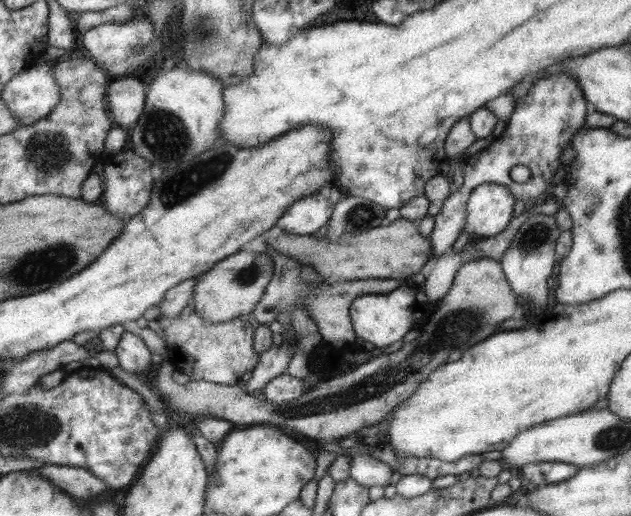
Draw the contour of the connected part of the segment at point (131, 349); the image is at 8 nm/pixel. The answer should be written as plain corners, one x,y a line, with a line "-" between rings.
123,331
119,342
112,346
112,350
118,358
118,367
125,372
137,374
151,364
147,346
135,334

